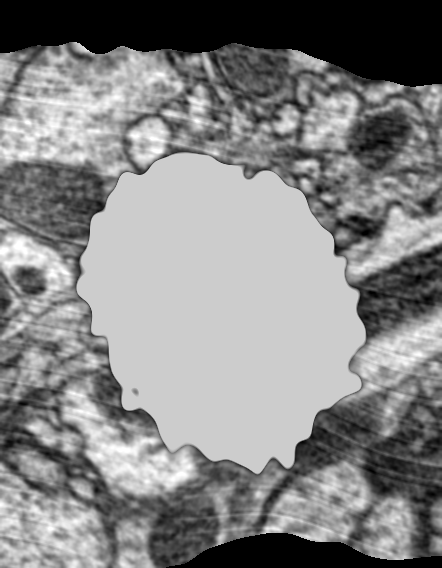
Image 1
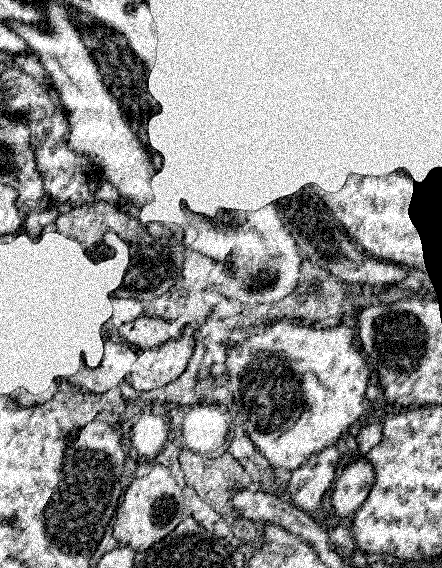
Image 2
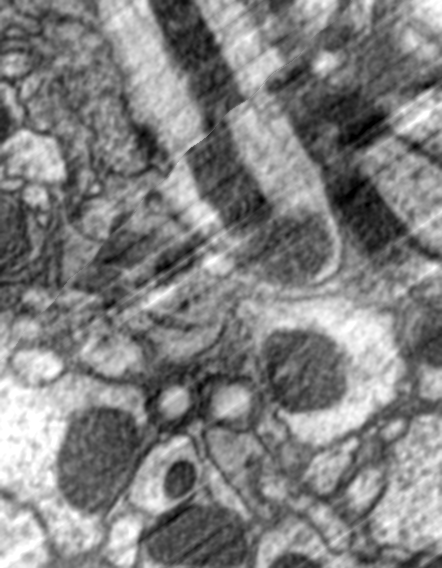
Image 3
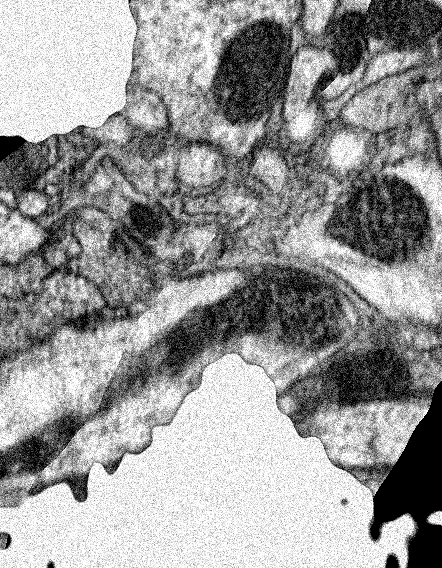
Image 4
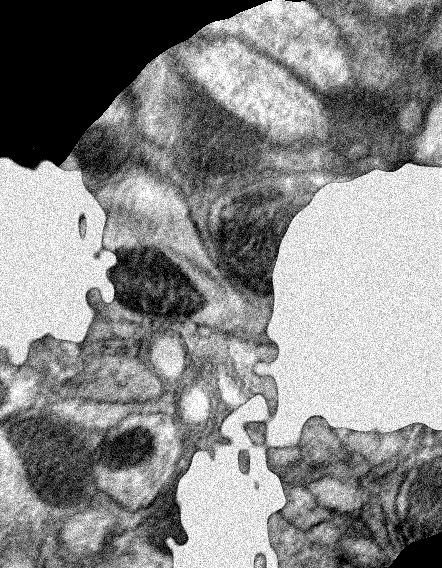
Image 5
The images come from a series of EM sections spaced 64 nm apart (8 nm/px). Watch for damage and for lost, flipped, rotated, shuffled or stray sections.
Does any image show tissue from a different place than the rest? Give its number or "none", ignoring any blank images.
none

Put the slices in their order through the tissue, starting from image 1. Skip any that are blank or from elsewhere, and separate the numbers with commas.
1, 2, 3, 4, 5

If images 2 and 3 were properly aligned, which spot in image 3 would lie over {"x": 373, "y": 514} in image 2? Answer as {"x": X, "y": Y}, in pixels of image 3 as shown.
{"x": 389, "y": 506}

